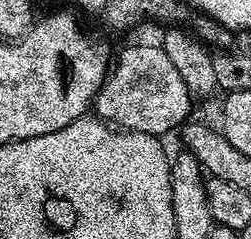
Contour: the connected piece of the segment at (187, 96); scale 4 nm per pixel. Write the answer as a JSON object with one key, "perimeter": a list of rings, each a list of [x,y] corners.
{"perimeter":[[[130,45],[117,55],[107,72],[107,79],[95,95],[93,111],[105,123],[125,131],[140,131],[163,137],[166,131],[180,126],[191,111],[193,94],[186,87],[174,64],[162,46]]]}

